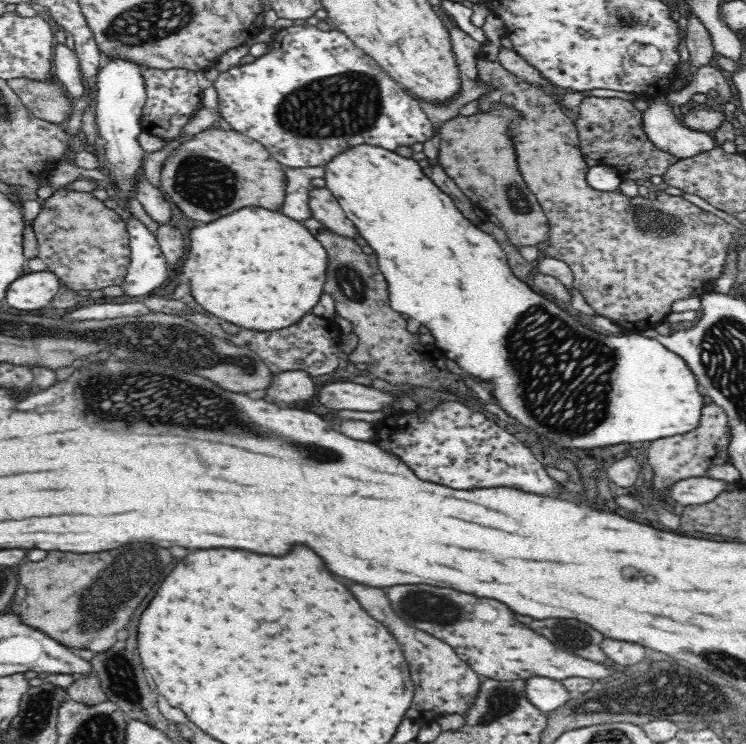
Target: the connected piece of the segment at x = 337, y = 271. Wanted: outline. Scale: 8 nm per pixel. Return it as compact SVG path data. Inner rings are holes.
M320 230L316 238L324 244L328 250L328 276L324 294L330 294L336 300L336 310L342 318L350 320L352 332L358 336L358 348L348 354L350 364L376 364L368 372L374 376L398 386L398 384L412 384L412 386L426 386L434 390L452 390L466 394L470 398L476 398L472 390L468 390L462 384L464 374L452 374L446 370L436 368L432 362L430 366L418 366L424 362L424 352L428 352L426 346L418 344L418 336L410 334L406 330L406 322L402 316L398 316L390 304L390 292L388 282L384 280L380 272L378 254L374 254L372 248L360 246L352 238L342 238L334 234L332 230Z

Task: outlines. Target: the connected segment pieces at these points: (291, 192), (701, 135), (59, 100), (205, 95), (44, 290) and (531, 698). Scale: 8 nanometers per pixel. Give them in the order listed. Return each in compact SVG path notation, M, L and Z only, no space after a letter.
M290 168L290 170L286 170L286 178L288 178L288 188L286 188L286 202L284 202L284 214L292 214L292 218L300 218L300 224L302 224L302 220L308 220L308 218L314 218L312 216L312 210L310 210L310 196L308 196L308 192L310 192L310 180L312 178L324 178L324 168L304 168L304 170L294 170L294 168Z
M654 98L648 100L648 104L650 108L642 112L642 128L648 134L648 140L662 152L672 152L674 156L680 156L680 160L688 160L716 148L716 142L708 132L686 128L680 122L678 110L668 104L666 98Z
M14 78L8 82L8 86L12 86L12 90L20 96L32 116L40 120L60 124L72 114L72 100L54 82Z
M210 86L210 88L206 88L202 92L202 100L204 100L204 108L198 110L190 118L190 122L186 126L182 126L182 130L178 132L178 138L176 140L186 138L190 134L192 136L194 134L200 134L200 132L212 128L214 124L218 124L218 120L220 120L220 112L218 112L218 92L214 90L214 86Z
M32 272L26 276L20 276L16 282L10 284L6 292L4 306L16 308L16 310L42 310L50 306L58 290L62 288L60 280L50 272Z
M530 678L526 682L528 702L542 712L550 714L572 698L572 694L562 686L562 682L554 682L550 678Z

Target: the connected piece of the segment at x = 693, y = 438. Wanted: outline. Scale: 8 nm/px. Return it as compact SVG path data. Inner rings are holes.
M704 404L704 420L700 426L684 436L674 436L674 438L662 438L650 444L648 448L648 462L652 466L652 490L660 494L662 490L668 490L674 482L678 480L688 480L688 478L702 478L708 468L712 466L724 466L730 464L728 458L728 422L726 422L726 412L716 406L716 404Z

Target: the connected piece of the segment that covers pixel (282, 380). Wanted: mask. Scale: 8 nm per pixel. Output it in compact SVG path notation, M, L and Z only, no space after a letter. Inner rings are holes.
M292 370L286 374L276 374L272 378L272 384L266 388L268 398L272 398L272 404L292 404L300 400L310 400L314 396L314 382L310 374L304 370Z

